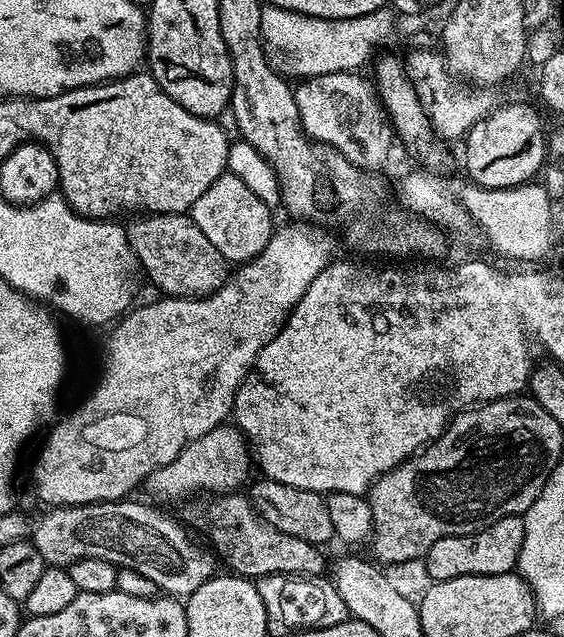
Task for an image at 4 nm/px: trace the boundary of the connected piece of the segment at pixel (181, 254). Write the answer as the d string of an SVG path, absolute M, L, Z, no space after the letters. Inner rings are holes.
M153 212L133 219L136 220L125 224L126 236L139 268L161 290L161 294L171 298L198 298L211 295L226 283L230 264L188 213Z

